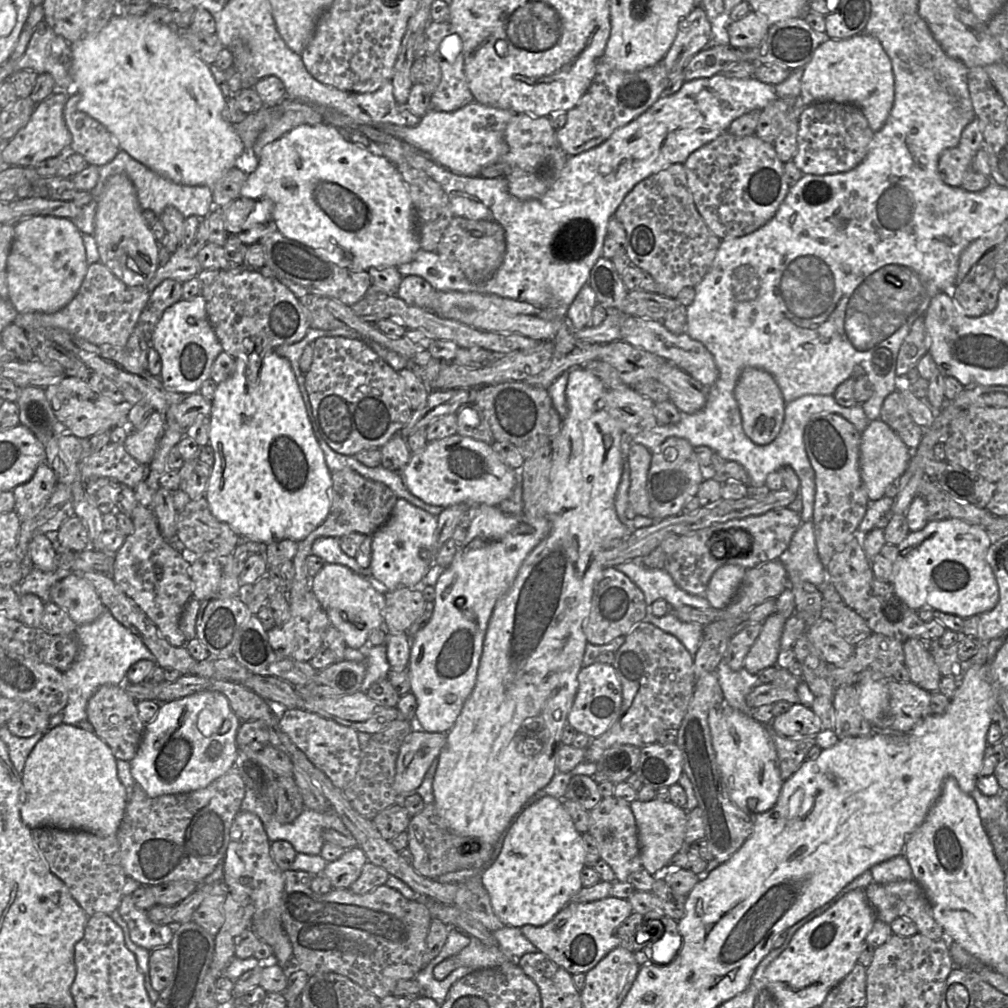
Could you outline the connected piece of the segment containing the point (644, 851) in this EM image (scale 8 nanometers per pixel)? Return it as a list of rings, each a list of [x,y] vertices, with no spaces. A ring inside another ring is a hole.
[[[636,799],[630,803],[637,829],[642,867],[651,875],[661,875],[669,860],[680,850],[686,849],[684,833],[687,825],[687,811],[671,801],[653,799],[642,802]]]

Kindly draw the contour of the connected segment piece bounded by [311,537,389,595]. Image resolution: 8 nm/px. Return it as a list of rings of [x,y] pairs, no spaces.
[[[320,537],[317,538],[311,547],[311,554],[322,558],[326,563],[340,564],[349,567],[352,571],[362,576],[367,576],[366,579],[373,587],[385,595],[389,590],[371,573],[369,567],[361,567],[355,558],[348,556],[340,547],[339,538],[336,537]]]

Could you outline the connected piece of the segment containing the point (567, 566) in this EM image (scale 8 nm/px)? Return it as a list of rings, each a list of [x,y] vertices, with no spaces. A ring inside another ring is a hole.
[[[575,367],[569,370],[567,381],[566,400],[568,412],[562,420],[559,433],[552,441],[552,466],[549,476],[548,512],[546,515],[551,523],[551,530],[548,536],[528,554],[512,586],[497,600],[494,606],[485,634],[476,684],[466,699],[454,726],[446,734],[446,744],[438,756],[438,766],[432,786],[434,795],[433,803],[448,828],[459,836],[476,838],[479,842],[485,842],[491,845],[495,845],[516,816],[524,809],[527,801],[536,792],[544,788],[556,772],[557,755],[562,745],[561,737],[563,728],[567,722],[567,717],[574,703],[579,685],[578,673],[582,668],[582,661],[587,644],[585,624],[591,610],[594,586],[603,570],[603,567],[597,561],[597,554],[602,550],[604,541],[615,538],[624,539],[632,530],[635,530],[627,528],[619,520],[614,504],[623,470],[623,456],[621,452],[623,430],[619,422],[609,413],[609,408],[606,405],[608,388],[597,376],[583,367]]]

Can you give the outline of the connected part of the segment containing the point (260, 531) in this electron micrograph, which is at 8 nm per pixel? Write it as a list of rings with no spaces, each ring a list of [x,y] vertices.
[[[270,351],[261,360],[259,372],[255,373],[249,370],[247,355],[239,355],[235,358],[235,370],[233,374],[227,380],[216,386],[211,404],[208,445],[213,451],[214,462],[211,466],[210,475],[207,480],[204,498],[209,505],[212,515],[218,521],[228,524],[240,537],[245,537],[265,545],[285,539],[293,540],[295,542],[305,539],[313,530],[323,523],[329,513],[331,506],[332,476],[308,419],[303,398],[290,362],[286,358],[277,355],[275,351]]]

